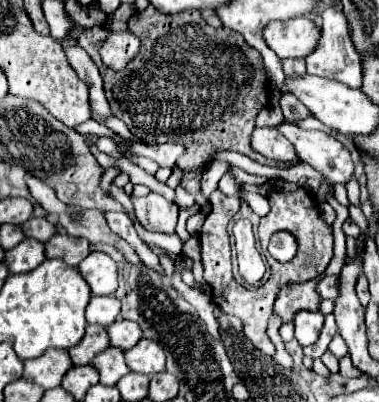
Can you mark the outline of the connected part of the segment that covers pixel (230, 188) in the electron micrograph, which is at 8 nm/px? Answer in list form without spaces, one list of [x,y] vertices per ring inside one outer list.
[[[225,175],[221,181],[219,181],[219,185],[217,185],[217,189],[223,193],[223,195],[227,195],[227,197],[235,197],[237,193],[239,193],[239,187],[237,187],[237,181],[233,179],[233,177],[229,177],[229,175]]]

